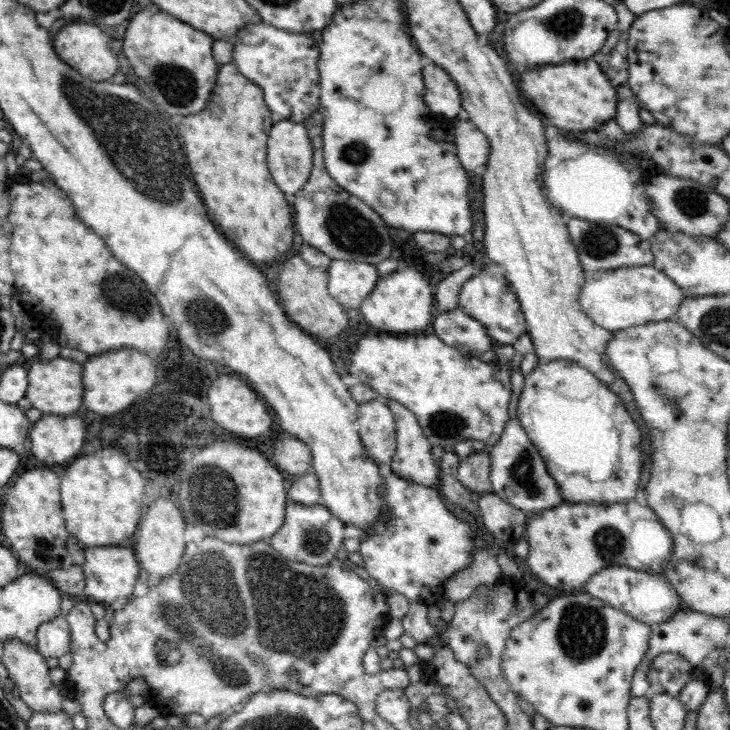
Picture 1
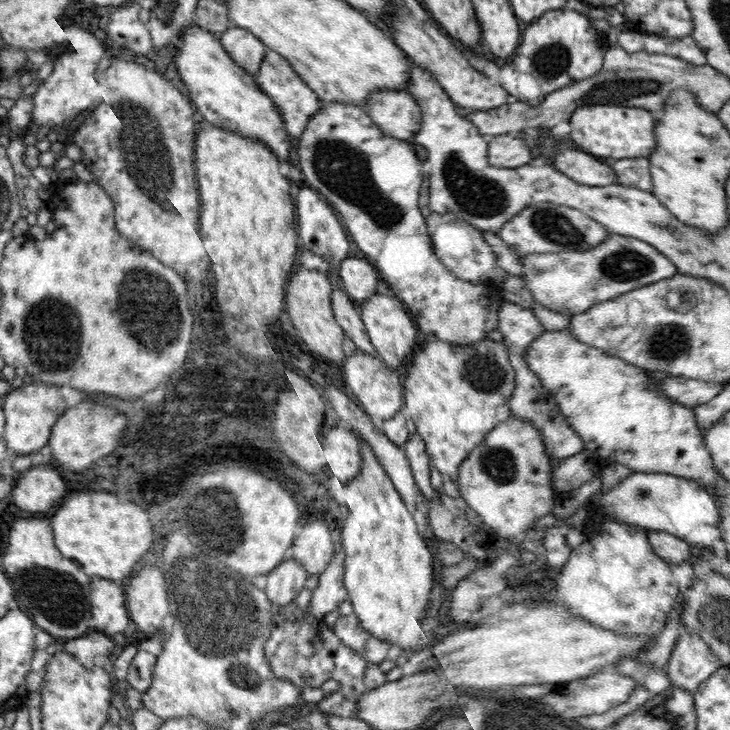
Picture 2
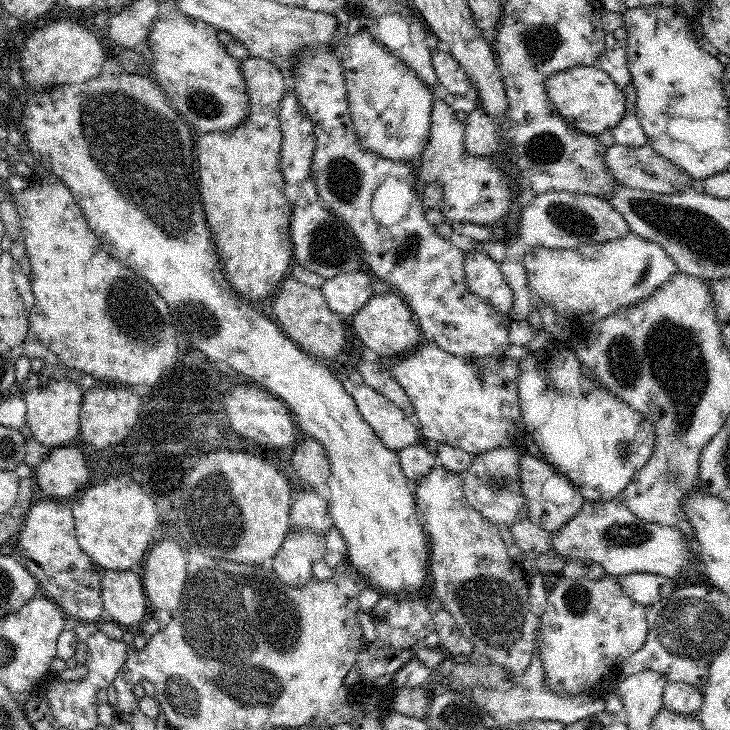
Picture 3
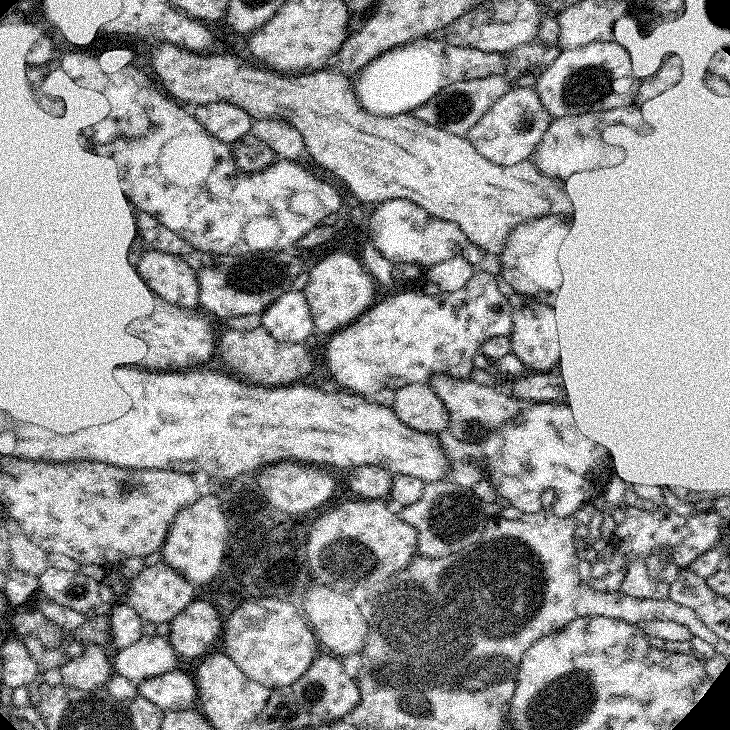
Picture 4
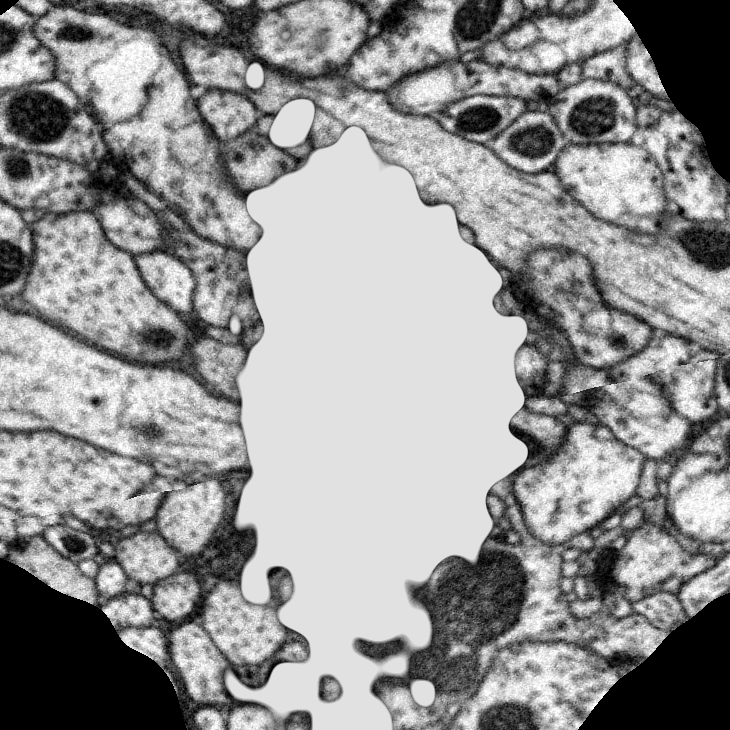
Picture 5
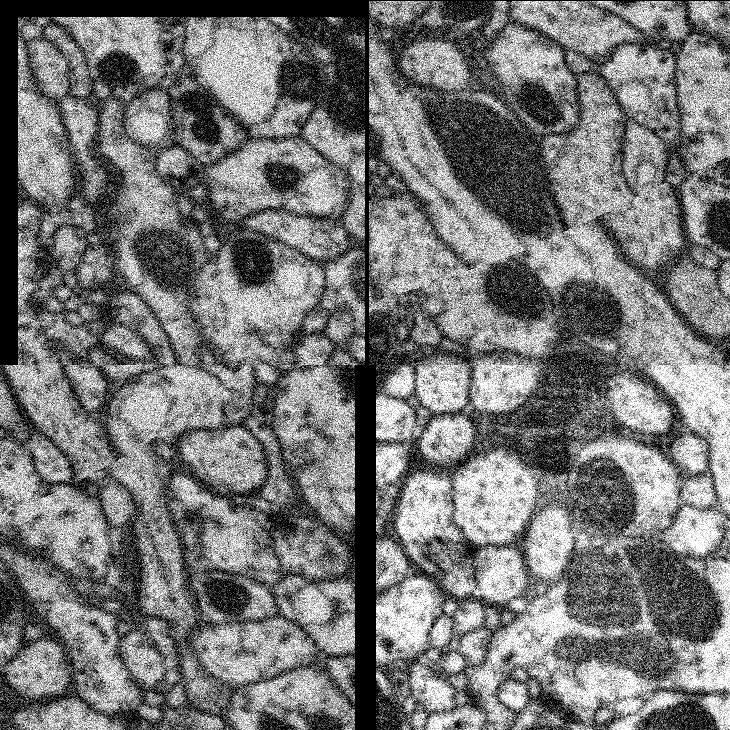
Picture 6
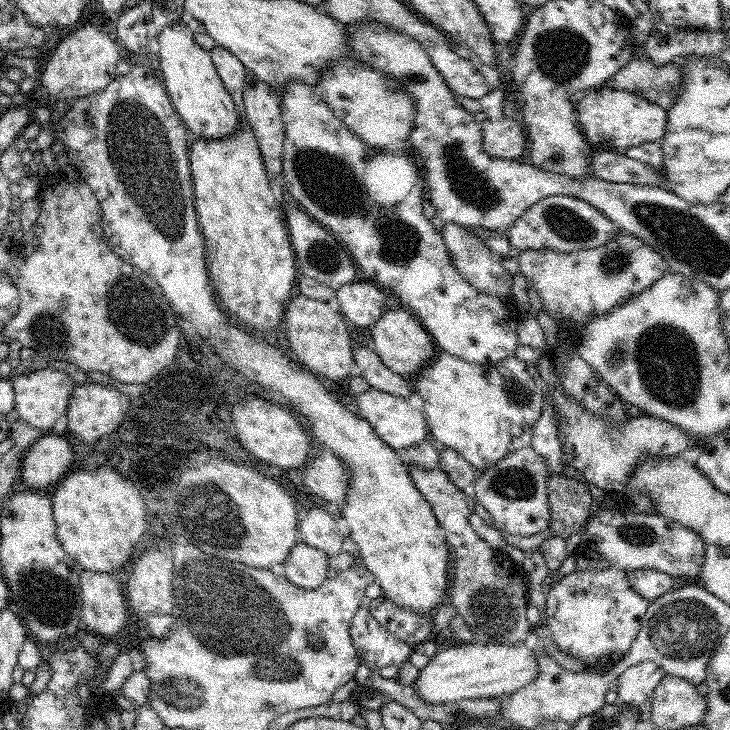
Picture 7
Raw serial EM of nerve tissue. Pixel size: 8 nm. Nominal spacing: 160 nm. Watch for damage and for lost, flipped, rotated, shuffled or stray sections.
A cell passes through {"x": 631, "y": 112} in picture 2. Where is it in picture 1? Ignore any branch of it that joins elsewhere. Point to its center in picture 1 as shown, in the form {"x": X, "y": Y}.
{"x": 576, "y": 96}

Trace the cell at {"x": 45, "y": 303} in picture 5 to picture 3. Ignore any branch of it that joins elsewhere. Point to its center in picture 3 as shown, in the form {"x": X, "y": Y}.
{"x": 243, "y": 199}

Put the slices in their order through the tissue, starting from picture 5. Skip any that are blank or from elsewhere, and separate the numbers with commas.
5, 4, 1, 6, 3, 7, 2

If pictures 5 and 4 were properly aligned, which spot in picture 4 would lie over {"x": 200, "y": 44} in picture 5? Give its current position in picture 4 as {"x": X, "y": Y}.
{"x": 187, "y": 63}

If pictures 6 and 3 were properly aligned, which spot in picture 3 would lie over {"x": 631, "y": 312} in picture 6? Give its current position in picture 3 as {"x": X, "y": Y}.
{"x": 237, "y": 325}

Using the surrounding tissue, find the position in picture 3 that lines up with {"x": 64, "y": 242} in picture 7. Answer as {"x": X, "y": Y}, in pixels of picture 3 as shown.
{"x": 58, "y": 243}

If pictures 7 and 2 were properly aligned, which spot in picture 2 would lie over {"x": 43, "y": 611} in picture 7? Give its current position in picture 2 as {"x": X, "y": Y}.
{"x": 55, "y": 602}

